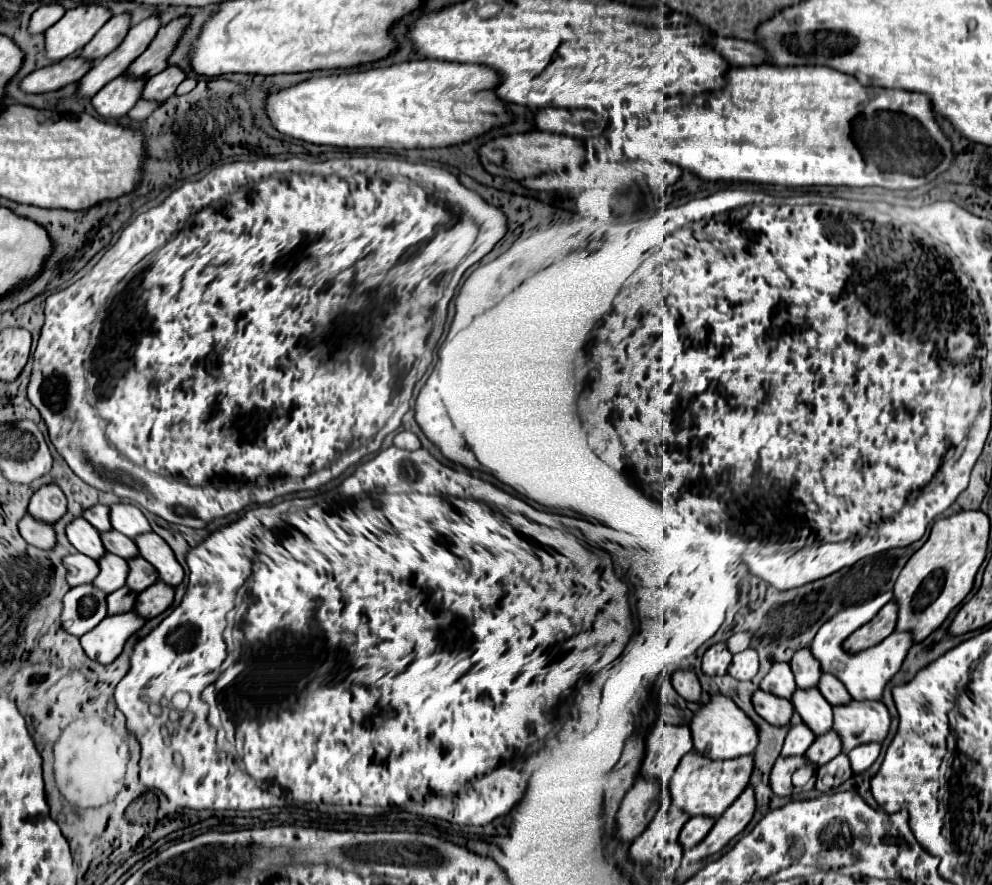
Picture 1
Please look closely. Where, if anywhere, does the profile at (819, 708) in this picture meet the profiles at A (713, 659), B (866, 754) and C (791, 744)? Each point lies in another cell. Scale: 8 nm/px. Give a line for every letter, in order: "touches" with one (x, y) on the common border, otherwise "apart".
A: apart
B: apart
C: touches (809, 727)

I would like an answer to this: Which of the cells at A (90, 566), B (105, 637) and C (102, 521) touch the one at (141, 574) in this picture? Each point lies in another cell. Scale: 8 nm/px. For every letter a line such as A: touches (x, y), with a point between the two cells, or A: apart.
A: apart
B: apart
C: apart

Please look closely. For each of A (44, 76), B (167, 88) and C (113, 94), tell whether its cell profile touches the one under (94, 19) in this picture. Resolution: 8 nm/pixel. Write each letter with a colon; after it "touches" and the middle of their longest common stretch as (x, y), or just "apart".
A: touches (65, 57)
B: apart
C: apart

